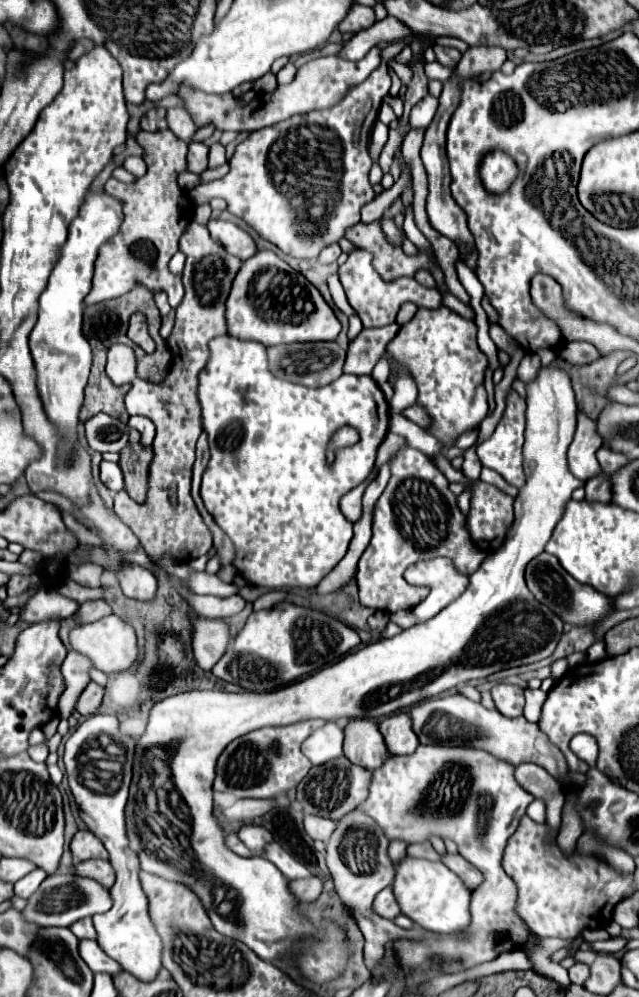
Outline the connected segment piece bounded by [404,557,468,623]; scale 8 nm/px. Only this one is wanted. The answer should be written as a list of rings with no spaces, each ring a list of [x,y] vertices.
[[[430,559],[414,563],[404,573],[406,581],[412,585],[428,585],[430,595],[412,609],[416,619],[428,621],[434,615],[438,615],[444,607],[448,607],[454,599],[458,599],[464,589],[468,587],[468,575],[460,573],[450,559]]]

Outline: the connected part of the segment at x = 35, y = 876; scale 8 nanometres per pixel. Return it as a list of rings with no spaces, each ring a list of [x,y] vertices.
[[[34,869],[32,873],[28,873],[26,877],[14,883],[14,893],[22,899],[28,899],[38,889],[38,885],[44,881],[44,877],[46,877],[44,869]]]

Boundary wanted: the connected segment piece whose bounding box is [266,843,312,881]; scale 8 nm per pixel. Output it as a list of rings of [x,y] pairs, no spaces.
[[[278,843],[268,845],[266,859],[272,861],[284,873],[284,877],[290,879],[290,881],[294,881],[294,879],[310,879],[310,875],[312,875],[307,863],[302,863],[298,857],[294,857],[290,851],[280,847]]]

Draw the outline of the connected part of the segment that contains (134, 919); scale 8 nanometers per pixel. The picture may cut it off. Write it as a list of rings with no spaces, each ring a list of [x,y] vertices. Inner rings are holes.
[[[90,715],[76,727],[76,731],[70,735],[64,747],[64,765],[68,773],[68,785],[80,807],[80,817],[88,825],[88,829],[104,843],[104,847],[110,853],[110,863],[116,869],[116,883],[110,889],[114,905],[110,911],[94,915],[94,927],[98,933],[96,941],[98,945],[102,945],[106,955],[114,957],[114,961],[122,965],[124,971],[132,973],[140,981],[154,981],[154,977],[158,977],[158,971],[162,969],[162,939],[158,937],[158,931],[154,929],[154,921],[150,919],[150,913],[148,913],[148,897],[138,877],[140,873],[138,855],[130,849],[130,841],[126,841],[124,807],[128,801],[128,785],[132,779],[132,759],[134,759],[134,739],[118,731],[118,719],[114,715]]]

